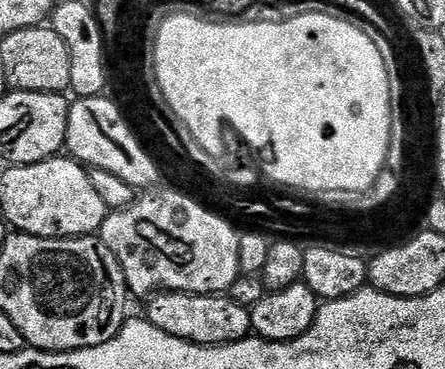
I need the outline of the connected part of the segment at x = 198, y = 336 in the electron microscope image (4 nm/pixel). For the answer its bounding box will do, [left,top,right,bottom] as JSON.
[146,292,253,346]

